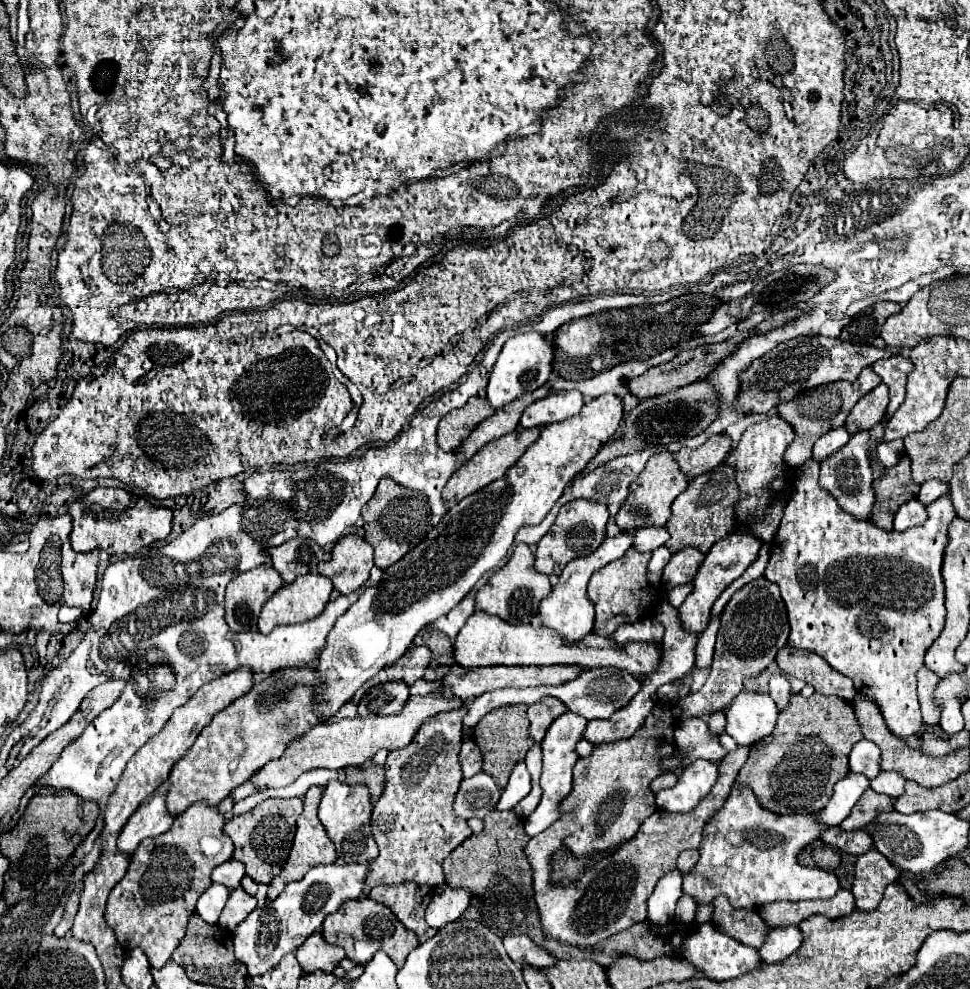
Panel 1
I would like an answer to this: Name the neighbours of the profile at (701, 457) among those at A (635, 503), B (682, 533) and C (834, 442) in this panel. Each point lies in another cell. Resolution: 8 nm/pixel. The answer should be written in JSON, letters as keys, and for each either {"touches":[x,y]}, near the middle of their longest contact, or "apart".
{"A":{"touches":[680,469]},"B":{"touches":[707,472]},"C":"apart"}

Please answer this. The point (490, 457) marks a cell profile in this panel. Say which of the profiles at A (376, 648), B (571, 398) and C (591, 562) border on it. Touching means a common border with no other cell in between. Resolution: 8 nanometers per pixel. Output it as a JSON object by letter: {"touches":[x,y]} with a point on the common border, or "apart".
{"A":{"touches":[501,477]},"B":{"touches":[532,427]},"C":"apart"}

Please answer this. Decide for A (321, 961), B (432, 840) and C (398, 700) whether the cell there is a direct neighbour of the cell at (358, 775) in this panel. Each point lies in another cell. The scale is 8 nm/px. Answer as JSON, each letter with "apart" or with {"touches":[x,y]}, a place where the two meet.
{"A":"apart","B":{"touches":[384,785]},"C":"apart"}

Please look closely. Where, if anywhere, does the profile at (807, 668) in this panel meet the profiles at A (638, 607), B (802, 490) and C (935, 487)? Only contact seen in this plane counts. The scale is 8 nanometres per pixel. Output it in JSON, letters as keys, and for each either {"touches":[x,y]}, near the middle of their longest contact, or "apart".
{"A":"apart","B":{"touches":[827,664]},"C":"apart"}

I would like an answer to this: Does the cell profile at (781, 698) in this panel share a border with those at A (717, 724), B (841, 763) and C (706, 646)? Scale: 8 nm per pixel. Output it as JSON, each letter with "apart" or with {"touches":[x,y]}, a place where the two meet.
{"A":"apart","B":{"touches":[787,705]},"C":"apart"}

